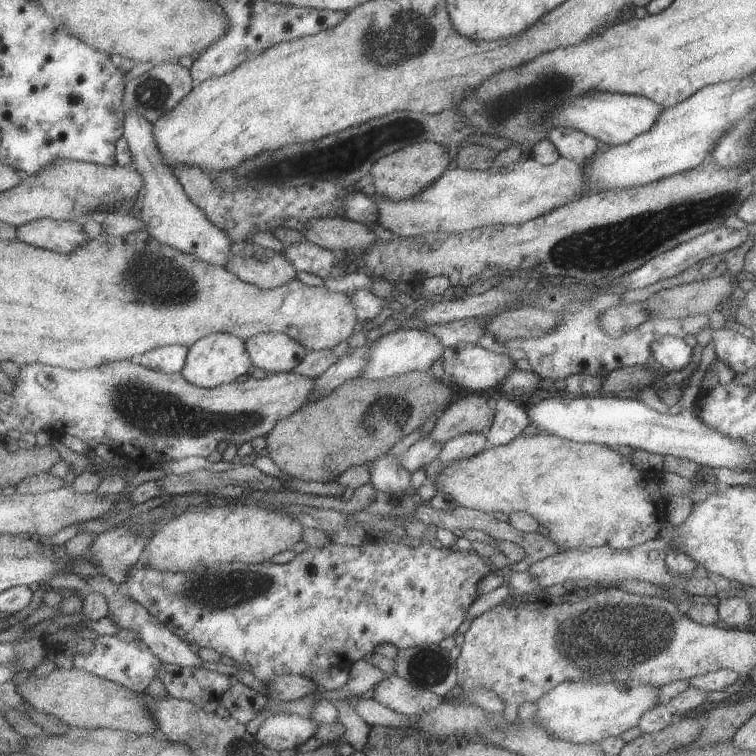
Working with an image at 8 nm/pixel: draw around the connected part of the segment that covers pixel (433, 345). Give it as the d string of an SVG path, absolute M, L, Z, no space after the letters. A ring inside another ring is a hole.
M408 328L390 332L375 339L369 346L367 352L367 366L363 368L361 376L371 380L391 378L392 376L401 376L410 372L427 372L433 362L442 356L444 348L435 336L427 334L420 328Z

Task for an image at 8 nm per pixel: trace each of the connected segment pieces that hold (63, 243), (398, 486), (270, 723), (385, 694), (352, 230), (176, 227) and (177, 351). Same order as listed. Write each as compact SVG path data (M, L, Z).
M50 218L34 220L18 227L17 239L63 255L75 252L91 240L81 225L74 221Z
M383 453L381 458L371 461L365 469L369 472L373 486L379 492L413 492L410 482L411 473L395 462L396 456Z
M279 713L263 722L261 730L256 734L258 742L264 747L278 751L280 754L294 753L299 750L301 744L307 744L309 740L315 739L313 734L317 732L318 722L314 718L306 718L301 714Z
M395 674L386 675L371 693L372 698L385 708L407 716L427 714L444 699L439 695L413 688L409 682Z
M341 216L313 220L313 224L309 224L300 233L313 244L333 252L369 250L379 240L369 225Z
M129 110L125 113L125 132L133 154L135 168L145 178L146 192L141 200L141 212L138 213L147 225L151 236L160 240L163 244L169 244L183 252L194 254L197 258L215 264L215 266L227 266L231 260L231 246L234 242L222 229L217 228L205 211L193 202L181 181L175 176L171 166L165 164L165 156L161 154L161 148L157 146L154 124L139 114L137 110Z
M169 345L165 348L156 348L155 350L143 354L143 356L134 356L133 361L137 364L153 368L153 370L164 373L182 372L187 364L187 355L190 347L183 345Z

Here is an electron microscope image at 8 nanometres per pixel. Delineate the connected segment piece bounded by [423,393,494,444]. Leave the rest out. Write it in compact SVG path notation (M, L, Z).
M473 393L451 402L437 416L431 431L423 438L431 438L439 444L450 438L467 433L481 433L487 430L494 420L490 395Z

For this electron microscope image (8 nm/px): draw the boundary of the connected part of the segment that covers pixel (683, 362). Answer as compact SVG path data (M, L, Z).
M669 335L659 336L649 344L650 355L667 373L687 366L691 360L691 349L682 338Z

